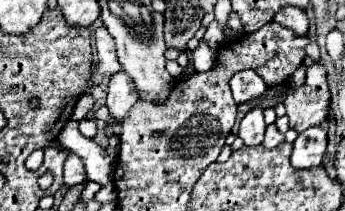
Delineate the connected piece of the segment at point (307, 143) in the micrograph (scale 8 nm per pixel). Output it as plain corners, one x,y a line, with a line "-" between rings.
314,126
308,128
306,132
298,134
294,140
294,150
292,150
292,166
306,170
322,164
324,152
326,152
326,128

